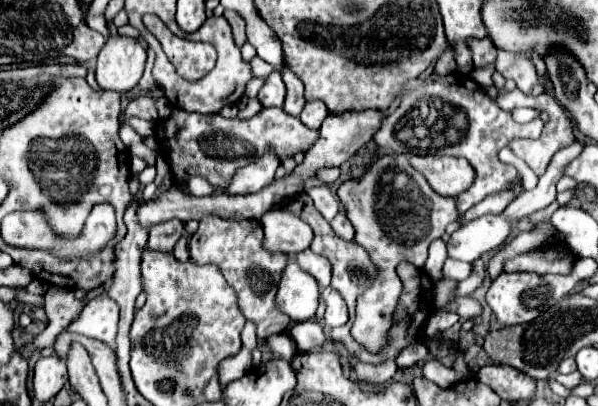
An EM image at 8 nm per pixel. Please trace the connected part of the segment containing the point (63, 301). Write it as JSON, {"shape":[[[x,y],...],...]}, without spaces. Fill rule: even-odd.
{"shape":[[[49,285],[47,293],[45,293],[45,313],[49,317],[49,325],[45,327],[45,331],[41,335],[37,335],[31,343],[27,343],[27,345],[23,345],[19,349],[21,357],[31,359],[37,349],[51,347],[53,339],[59,333],[63,333],[69,327],[71,321],[75,321],[79,317],[79,313],[85,307],[85,303],[89,303],[89,299],[93,299],[93,297],[103,295],[105,291],[107,291],[107,285],[101,285],[97,289],[91,289],[83,299],[75,299],[73,289]]]}

